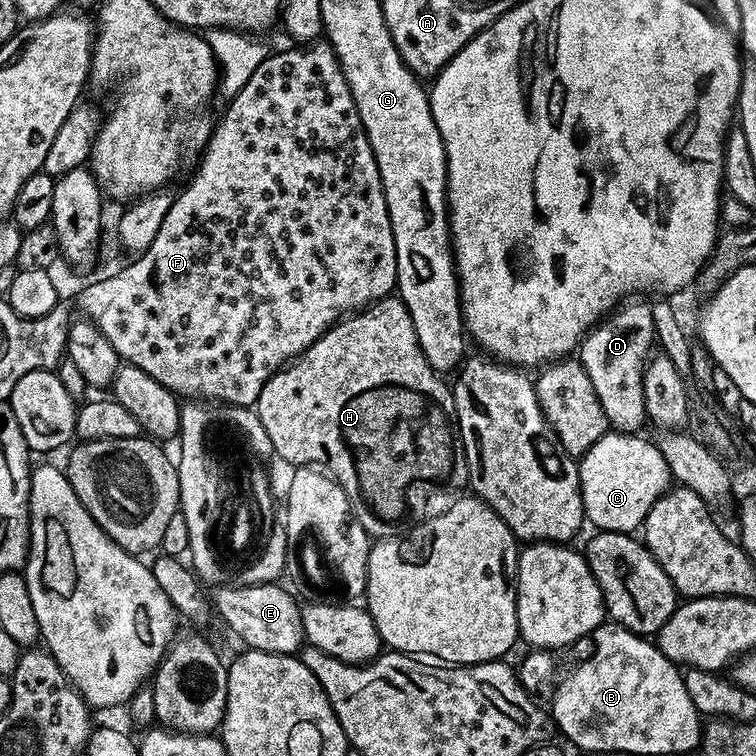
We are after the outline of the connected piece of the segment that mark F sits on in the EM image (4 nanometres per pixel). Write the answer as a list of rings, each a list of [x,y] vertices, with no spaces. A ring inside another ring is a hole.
[[[313,42],[289,49],[289,52],[273,51],[264,59],[262,66],[250,74],[250,82],[246,82],[246,86],[242,86],[242,90],[227,101],[228,109],[221,120],[219,117],[215,121],[192,181],[181,190],[180,196],[178,192],[173,199],[148,249],[139,253],[133,259],[136,261],[126,265],[121,272],[105,280],[96,280],[80,292],[80,308],[84,311],[81,313],[96,324],[98,330],[102,330],[106,342],[114,346],[121,361],[144,370],[150,378],[154,378],[154,382],[160,382],[166,390],[175,392],[180,398],[205,396],[208,400],[221,400],[221,405],[237,408],[255,405],[258,394],[262,394],[262,386],[266,386],[272,375],[314,346],[328,328],[341,318],[396,292],[398,258],[394,250],[394,230],[390,226],[390,210],[386,210],[386,194],[382,190],[378,162],[374,162],[362,118],[358,118],[358,106],[354,106],[342,66],[332,53],[332,45],[327,42]]]

